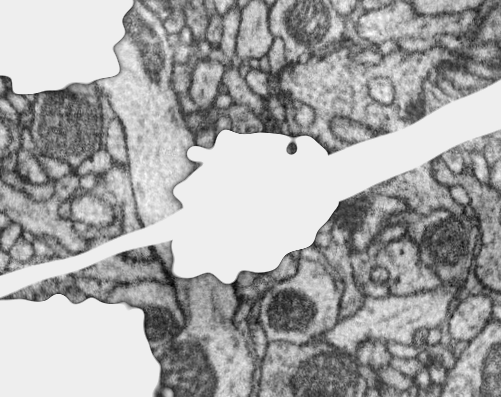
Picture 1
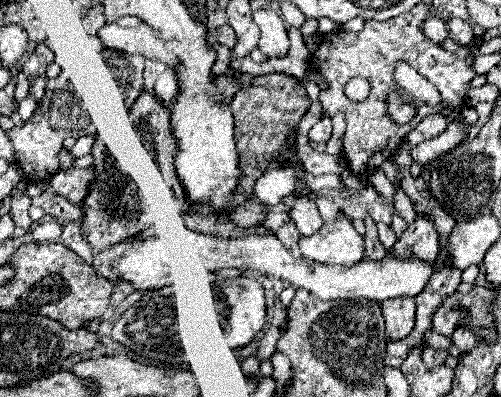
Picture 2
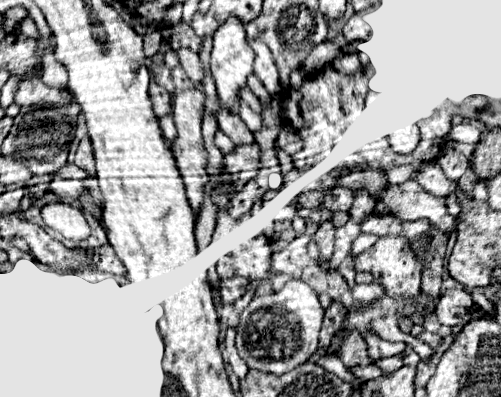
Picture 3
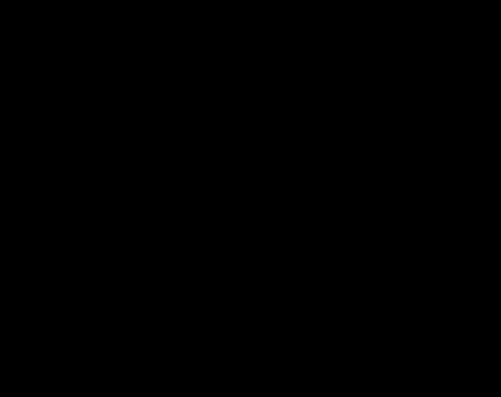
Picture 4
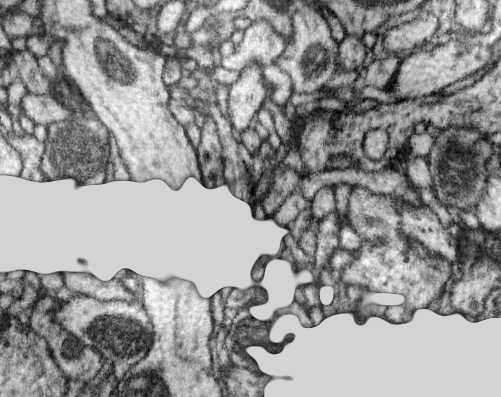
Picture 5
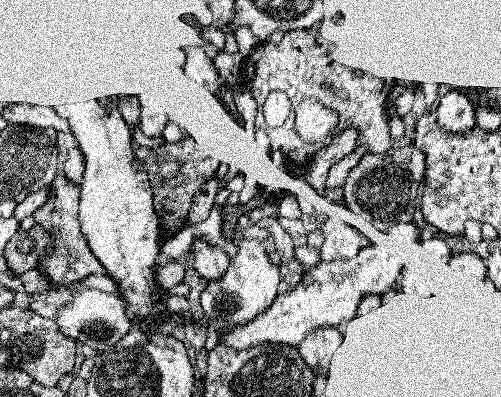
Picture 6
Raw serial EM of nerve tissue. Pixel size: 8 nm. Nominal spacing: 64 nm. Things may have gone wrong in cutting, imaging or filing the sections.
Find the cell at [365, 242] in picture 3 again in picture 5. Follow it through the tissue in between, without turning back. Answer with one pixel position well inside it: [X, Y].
[339, 260]

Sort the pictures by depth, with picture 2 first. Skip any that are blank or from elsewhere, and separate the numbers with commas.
2, 6, 1, 3, 5

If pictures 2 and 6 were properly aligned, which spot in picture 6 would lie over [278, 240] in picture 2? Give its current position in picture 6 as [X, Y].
[190, 299]

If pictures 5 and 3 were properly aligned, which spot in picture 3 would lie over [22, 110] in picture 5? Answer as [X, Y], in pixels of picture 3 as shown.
[4, 92]

